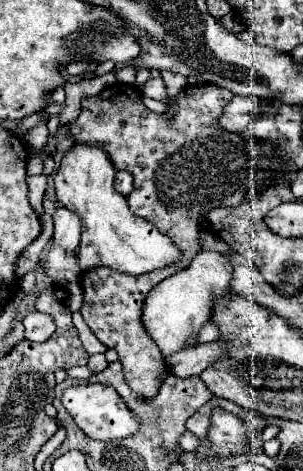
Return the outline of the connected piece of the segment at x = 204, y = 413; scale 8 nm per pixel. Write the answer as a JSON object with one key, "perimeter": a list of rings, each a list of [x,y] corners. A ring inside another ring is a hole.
{"perimeter":[[[211,398],[207,404],[203,404],[187,422],[187,430],[191,430],[193,434],[199,436],[201,442],[205,442],[205,432],[207,432],[207,426],[209,426],[209,412],[217,406],[217,398]]]}

